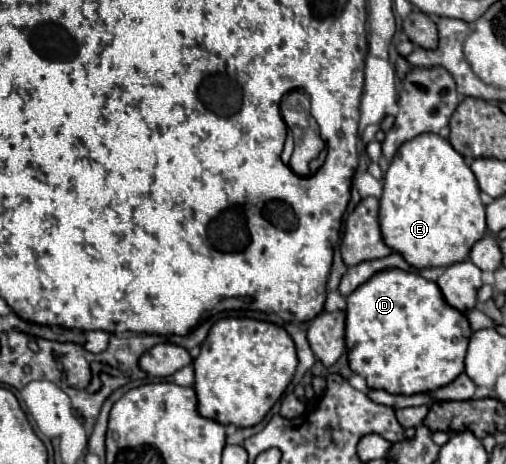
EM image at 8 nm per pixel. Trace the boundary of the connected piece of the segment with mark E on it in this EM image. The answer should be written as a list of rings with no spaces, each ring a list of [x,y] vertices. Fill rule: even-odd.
[[[424,133],[398,149],[384,177],[380,229],[384,243],[416,269],[466,261],[472,245],[486,235],[484,203],[476,177],[446,139]]]

